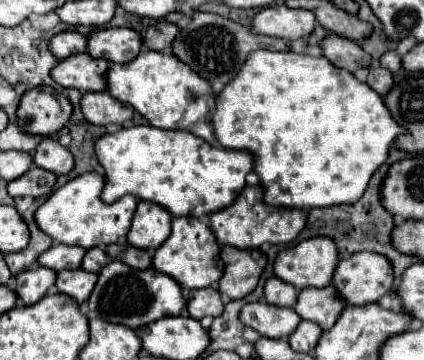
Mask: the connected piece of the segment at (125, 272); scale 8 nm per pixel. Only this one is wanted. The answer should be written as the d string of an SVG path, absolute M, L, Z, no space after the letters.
M107 262L99 272L99 280L89 296L89 310L97 312L103 320L113 324L123 324L129 328L139 328L151 324L165 316L179 316L185 310L187 300L183 298L181 286L167 278L167 274L159 274L157 270L131 270L123 266L123 262Z

